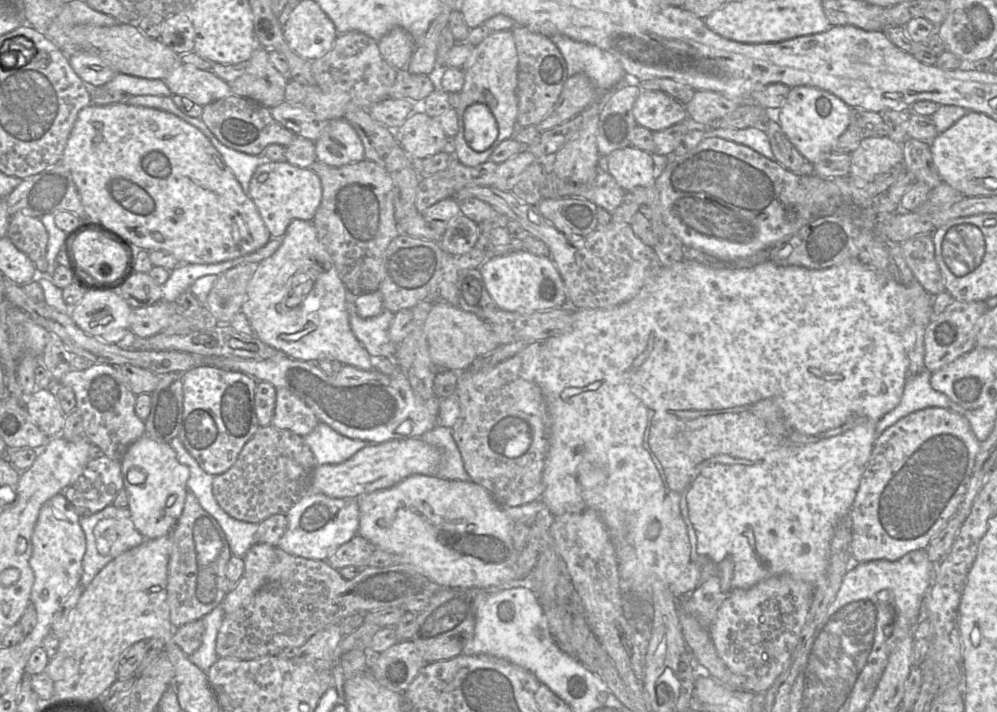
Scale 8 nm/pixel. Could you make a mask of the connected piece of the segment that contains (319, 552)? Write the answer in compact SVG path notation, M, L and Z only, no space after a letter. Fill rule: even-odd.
M306 493L286 513L287 529L277 547L294 556L326 560L341 545L358 535L359 513L356 498L337 499Z

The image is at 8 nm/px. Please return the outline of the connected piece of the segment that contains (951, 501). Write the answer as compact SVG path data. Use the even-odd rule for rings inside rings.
M929 407L907 415L887 428L875 441L870 458L861 476L852 507L849 511L849 523L851 528L850 555L854 563L865 563L873 560L897 561L904 555L924 549L930 541L945 527L950 518L958 510L960 503L967 491L970 477L973 472L976 456L980 449L980 442L975 437L969 422L962 411L952 411L946 408Z

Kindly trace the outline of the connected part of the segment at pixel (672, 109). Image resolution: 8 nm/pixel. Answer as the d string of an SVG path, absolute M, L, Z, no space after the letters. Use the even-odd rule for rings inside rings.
M653 90L641 91L634 103L633 115L637 125L652 132L688 119L685 105L662 91Z

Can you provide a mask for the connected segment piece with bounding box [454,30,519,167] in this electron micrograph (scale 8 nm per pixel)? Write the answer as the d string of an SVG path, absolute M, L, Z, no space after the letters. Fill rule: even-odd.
M502 30L490 33L477 45L467 62L465 69L465 82L460 92L460 104L456 109L458 115L459 131L455 136L454 157L463 165L476 167L487 162L493 150L504 140L513 138L518 126L518 53L512 30ZM474 103L482 103L489 107L498 124L498 137L485 151L476 152L471 149L464 138L463 116L466 108Z

